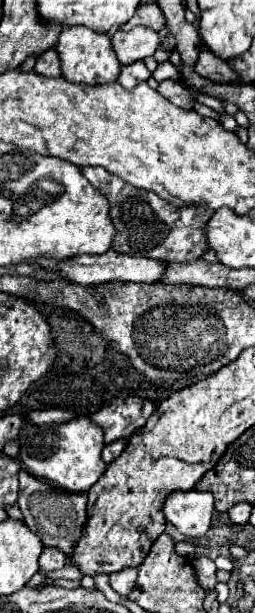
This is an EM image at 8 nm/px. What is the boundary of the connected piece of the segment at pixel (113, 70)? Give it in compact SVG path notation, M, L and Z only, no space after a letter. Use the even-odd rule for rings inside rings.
M66 27L60 33L60 39L54 49L58 51L58 57L60 57L62 77L70 83L104 85L104 83L114 83L120 75L120 63L114 57L110 35L90 31L88 27Z

